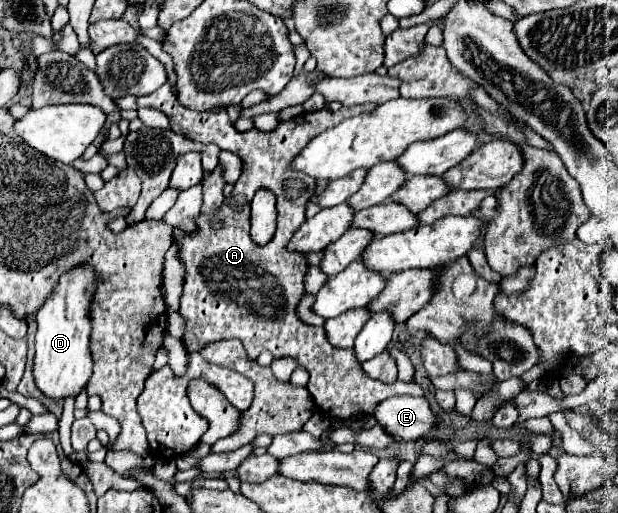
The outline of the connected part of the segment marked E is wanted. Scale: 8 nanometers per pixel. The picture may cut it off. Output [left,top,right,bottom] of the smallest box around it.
[373,397,435,443]

